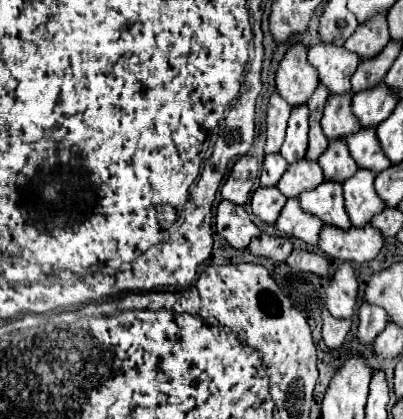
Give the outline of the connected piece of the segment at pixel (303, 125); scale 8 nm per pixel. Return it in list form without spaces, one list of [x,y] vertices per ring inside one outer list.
[[[300,104],[290,112],[286,138],[280,152],[288,160],[288,164],[292,164],[300,160],[300,156],[306,156],[306,148],[308,148],[308,106]]]

